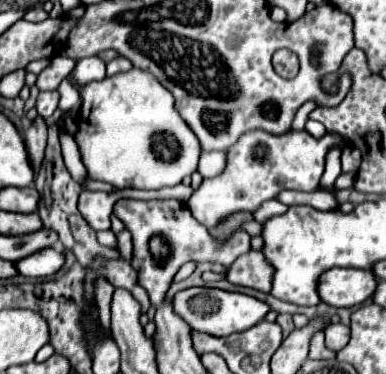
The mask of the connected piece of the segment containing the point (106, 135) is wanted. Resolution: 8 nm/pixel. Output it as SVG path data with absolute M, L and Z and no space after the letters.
M130 69L126 73L106 77L104 81L86 83L78 91L82 97L82 117L78 115L76 119L80 125L76 143L82 151L82 161L86 163L92 179L110 183L116 189L162 189L182 183L184 177L192 175L198 169L200 143L196 135L174 109L174 97L170 91L162 87L148 71Z

